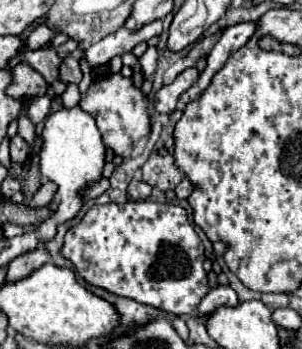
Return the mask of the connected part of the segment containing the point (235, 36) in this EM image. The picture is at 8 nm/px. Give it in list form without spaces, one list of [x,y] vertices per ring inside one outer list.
[[[243,21],[243,23],[227,27],[225,33],[223,33],[223,37],[215,43],[215,47],[211,49],[211,53],[207,55],[207,69],[201,73],[201,79],[181,95],[181,101],[189,103],[193,99],[199,99],[201,93],[203,93],[203,89],[209,85],[211,77],[215,75],[215,71],[219,71],[223,67],[223,63],[227,61],[227,57],[231,53],[235,53],[237,49],[241,49],[243,45],[247,45],[247,41],[253,37],[255,29],[257,29],[257,23],[253,23],[253,21],[247,21],[247,23]]]

